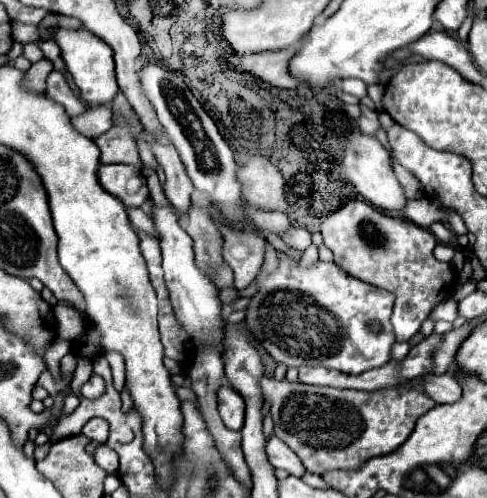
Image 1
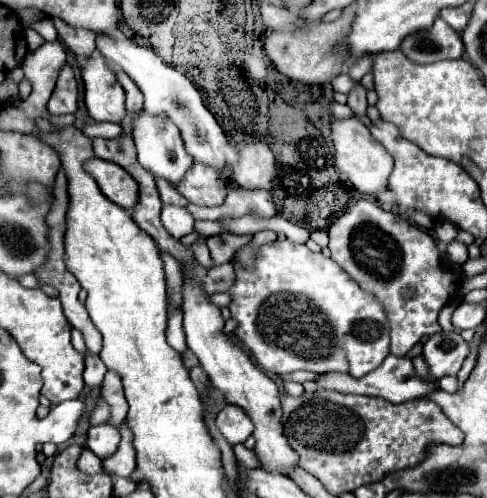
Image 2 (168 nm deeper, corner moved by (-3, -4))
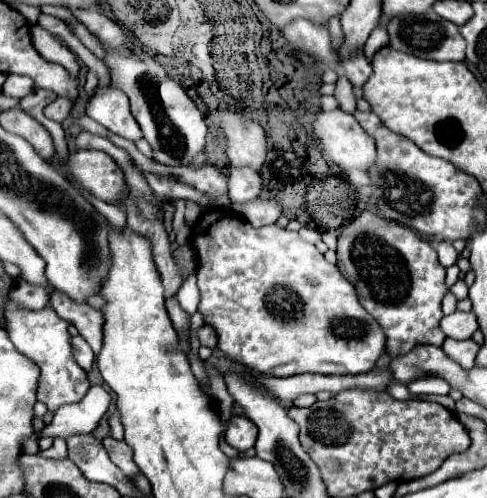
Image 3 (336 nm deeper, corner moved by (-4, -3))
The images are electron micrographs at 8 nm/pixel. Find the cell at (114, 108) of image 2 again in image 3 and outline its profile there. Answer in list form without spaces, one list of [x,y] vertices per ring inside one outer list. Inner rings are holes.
[[[113,86],[95,90],[95,94],[89,98],[87,116],[91,116],[95,122],[103,124],[109,132],[125,140],[137,142],[143,138],[139,124],[129,112],[129,98]]]

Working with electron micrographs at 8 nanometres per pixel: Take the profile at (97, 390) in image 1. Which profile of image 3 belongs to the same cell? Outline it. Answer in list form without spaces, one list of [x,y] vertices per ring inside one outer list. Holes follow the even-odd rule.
[[[73,336],[71,338],[71,346],[73,346],[73,356],[77,360],[77,364],[83,368],[83,370],[91,370],[93,366],[93,360],[95,360],[95,354],[93,350],[89,348],[89,344],[81,338],[81,336]]]

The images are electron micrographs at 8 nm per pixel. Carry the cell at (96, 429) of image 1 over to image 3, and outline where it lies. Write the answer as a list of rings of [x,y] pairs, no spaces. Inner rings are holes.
[[[109,436],[109,438],[103,440],[103,448],[107,450],[111,462],[113,462],[119,470],[123,470],[123,476],[125,476],[129,482],[133,482],[133,478],[139,474],[139,468],[137,468],[137,464],[133,462],[133,450],[127,446],[127,442],[115,440],[115,438]]]

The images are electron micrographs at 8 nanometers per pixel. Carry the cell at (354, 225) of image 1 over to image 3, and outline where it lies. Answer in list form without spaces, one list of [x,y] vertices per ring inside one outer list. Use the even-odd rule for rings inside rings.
[[[365,210],[339,236],[337,268],[355,286],[361,306],[367,306],[367,312],[383,328],[389,352],[407,352],[417,342],[433,346],[445,342],[439,328],[441,300],[447,292],[445,266],[417,232]]]

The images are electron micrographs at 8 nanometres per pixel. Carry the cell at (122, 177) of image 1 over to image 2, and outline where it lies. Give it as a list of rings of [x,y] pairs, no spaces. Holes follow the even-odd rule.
[[[94,157],[84,163],[84,169],[96,179],[100,191],[110,201],[128,211],[134,209],[134,203],[138,203],[138,183],[122,167]]]

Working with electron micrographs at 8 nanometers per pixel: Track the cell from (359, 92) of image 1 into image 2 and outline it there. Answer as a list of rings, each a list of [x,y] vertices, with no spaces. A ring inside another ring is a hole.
[[[346,73],[344,75],[338,75],[334,81],[332,81],[332,87],[334,91],[340,91],[340,93],[350,93],[354,87],[356,87],[356,81],[352,81]]]

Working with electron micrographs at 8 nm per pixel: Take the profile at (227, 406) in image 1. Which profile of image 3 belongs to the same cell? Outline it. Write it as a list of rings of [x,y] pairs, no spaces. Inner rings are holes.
[[[233,416],[227,422],[225,440],[235,450],[239,450],[239,452],[251,450],[255,446],[255,438],[257,438],[257,430],[255,430],[255,424],[249,418],[245,418],[245,416]]]

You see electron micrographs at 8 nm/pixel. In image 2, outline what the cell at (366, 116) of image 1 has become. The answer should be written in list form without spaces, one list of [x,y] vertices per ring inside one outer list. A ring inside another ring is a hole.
[[[358,85],[350,95],[348,95],[348,107],[356,113],[356,115],[366,115],[368,103],[366,103],[366,89],[362,85]]]

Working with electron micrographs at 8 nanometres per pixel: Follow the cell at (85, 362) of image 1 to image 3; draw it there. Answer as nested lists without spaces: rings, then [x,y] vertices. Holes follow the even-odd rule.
[[[57,290],[51,296],[53,310],[67,322],[71,322],[79,334],[89,342],[91,350],[95,354],[101,352],[103,346],[103,314],[91,306],[77,306],[77,302],[67,300],[67,296],[57,294]]]

